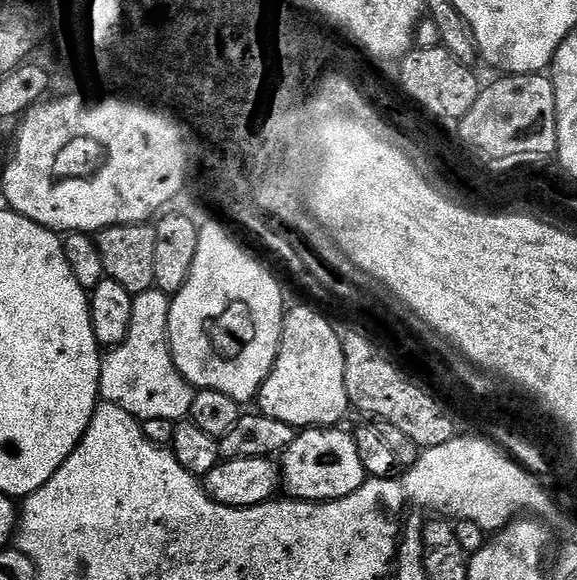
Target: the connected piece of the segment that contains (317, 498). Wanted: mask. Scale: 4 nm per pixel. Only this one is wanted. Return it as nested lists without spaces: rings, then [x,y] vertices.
[[[306,428],[295,433],[292,444],[280,455],[282,471],[281,489],[286,490],[285,497],[295,502],[335,502],[344,496],[352,496],[365,482],[368,476],[364,472],[364,463],[360,460],[360,452],[356,448],[353,433],[343,428]]]

